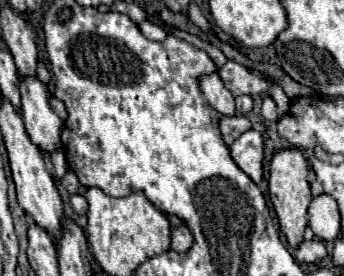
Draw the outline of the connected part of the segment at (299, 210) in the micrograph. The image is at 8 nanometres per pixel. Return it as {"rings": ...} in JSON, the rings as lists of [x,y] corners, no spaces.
{"rings":[[[282,149],[272,157],[270,163],[270,199],[278,215],[278,223],[282,233],[286,235],[290,247],[298,247],[304,241],[304,229],[308,225],[308,205],[312,201],[312,193],[308,189],[308,161],[300,149]]]}

